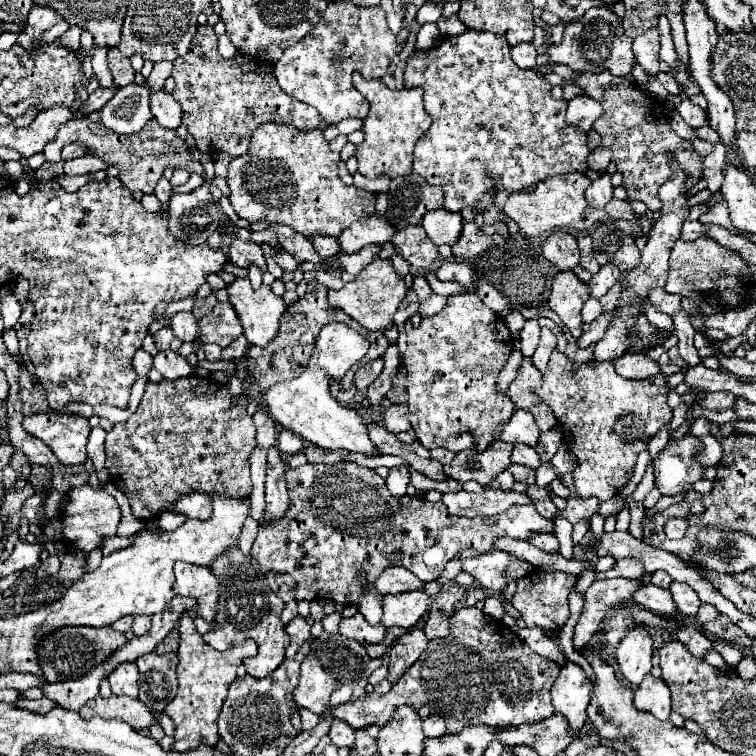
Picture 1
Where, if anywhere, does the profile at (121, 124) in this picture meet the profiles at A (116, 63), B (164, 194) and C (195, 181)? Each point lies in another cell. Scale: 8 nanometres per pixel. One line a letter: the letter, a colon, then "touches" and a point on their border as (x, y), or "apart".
A: touches (126, 84)
B: apart
C: apart

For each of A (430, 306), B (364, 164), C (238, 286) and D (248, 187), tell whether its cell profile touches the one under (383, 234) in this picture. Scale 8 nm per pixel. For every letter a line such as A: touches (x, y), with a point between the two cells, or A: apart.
A: apart
B: apart
C: apart
D: touches (354, 222)

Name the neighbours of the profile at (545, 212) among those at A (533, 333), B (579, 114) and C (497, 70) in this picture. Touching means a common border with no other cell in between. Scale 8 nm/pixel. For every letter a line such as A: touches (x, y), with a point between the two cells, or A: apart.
A: apart
B: apart
C: touches (547, 178)

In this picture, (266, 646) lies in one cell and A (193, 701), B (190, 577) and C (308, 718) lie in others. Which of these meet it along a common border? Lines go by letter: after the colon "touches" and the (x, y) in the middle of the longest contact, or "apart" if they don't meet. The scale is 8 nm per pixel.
A: touches (232, 644)
B: touches (219, 588)
C: apart

